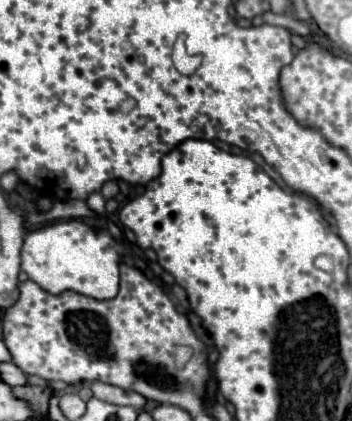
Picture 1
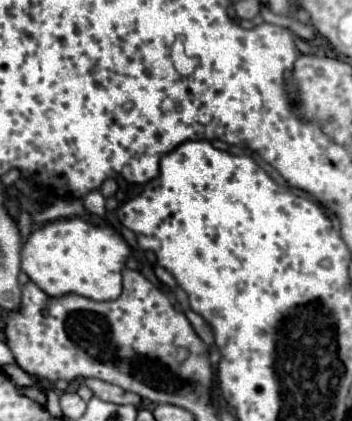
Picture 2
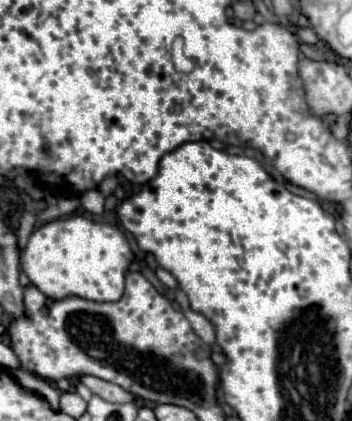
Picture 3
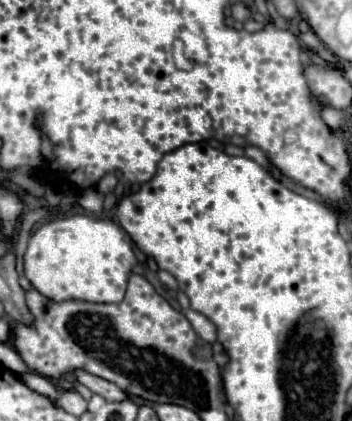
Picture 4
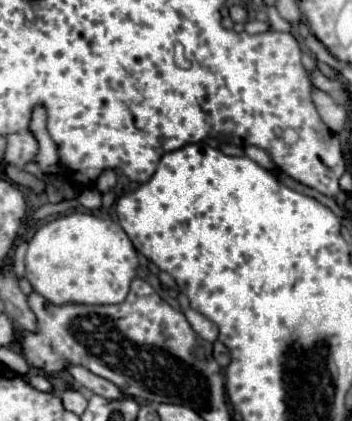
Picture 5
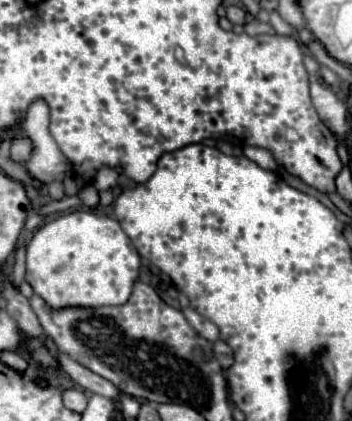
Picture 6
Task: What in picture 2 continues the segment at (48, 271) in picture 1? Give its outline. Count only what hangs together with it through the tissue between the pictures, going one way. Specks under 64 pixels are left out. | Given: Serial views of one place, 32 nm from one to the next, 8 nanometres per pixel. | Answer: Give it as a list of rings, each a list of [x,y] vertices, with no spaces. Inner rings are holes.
[[[82,218],[50,222],[30,232],[22,248],[22,270],[50,296],[80,294],[92,300],[116,300],[122,288],[122,268],[130,248],[108,226],[92,226]]]

